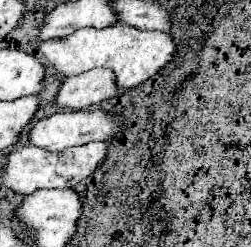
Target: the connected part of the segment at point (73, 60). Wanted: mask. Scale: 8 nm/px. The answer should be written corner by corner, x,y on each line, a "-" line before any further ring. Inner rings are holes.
114,24
108,28
82,28
66,38
46,40
38,46
38,54
52,66
60,76
76,76
92,68
108,68
114,72
118,86
124,90
138,86
152,78
174,54
176,46
166,32
136,30
126,24

